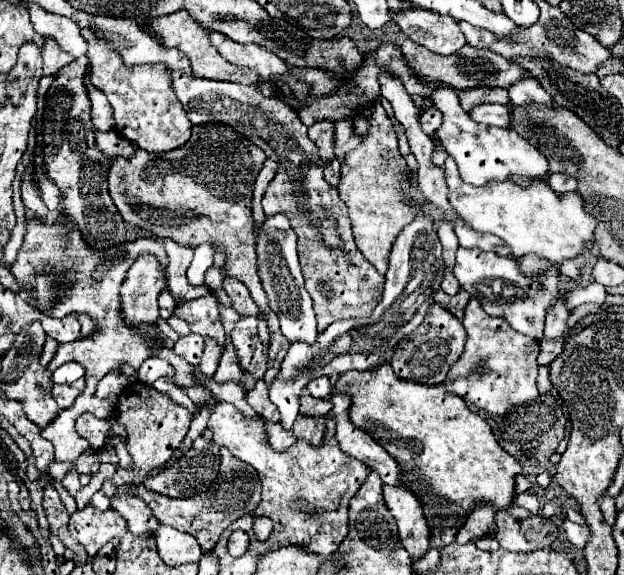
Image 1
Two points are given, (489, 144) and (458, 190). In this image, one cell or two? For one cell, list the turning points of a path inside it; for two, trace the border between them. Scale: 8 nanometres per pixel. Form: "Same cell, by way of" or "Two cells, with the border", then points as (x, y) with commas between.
Two cells, with the border (450, 158), (455, 159), (459, 173), (467, 183), (481, 186), (492, 180), (497, 180), (498, 182), (513, 180), (516, 184), (526, 188)

